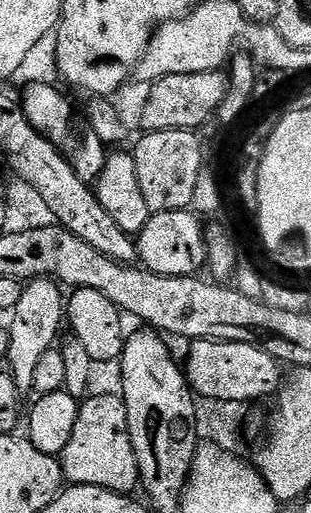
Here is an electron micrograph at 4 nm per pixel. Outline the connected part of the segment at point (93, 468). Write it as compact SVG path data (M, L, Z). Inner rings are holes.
M123 396L88 397L78 411L74 435L58 460L69 486L93 485L121 495L135 494L135 489L140 485L140 472L138 459L134 455L134 443L130 439L130 423L126 419Z

